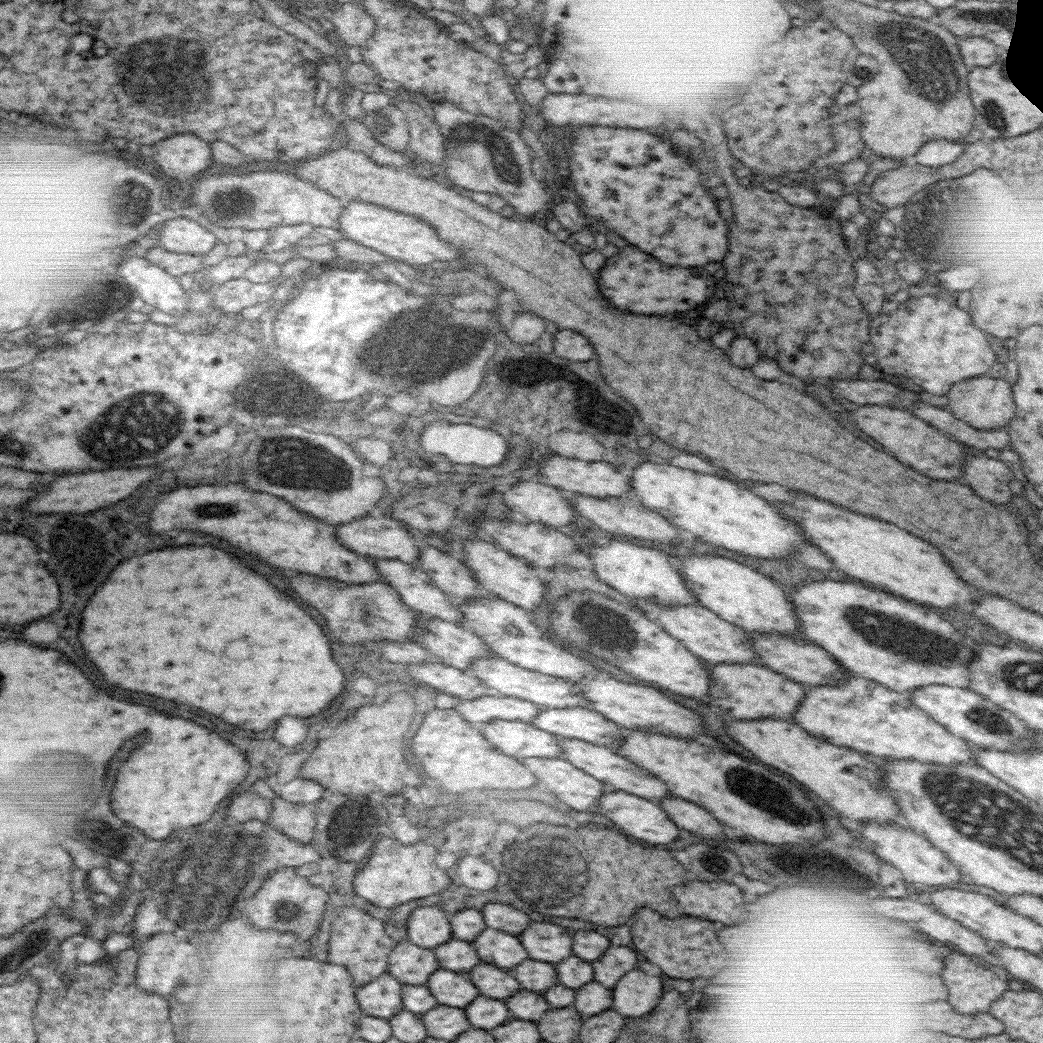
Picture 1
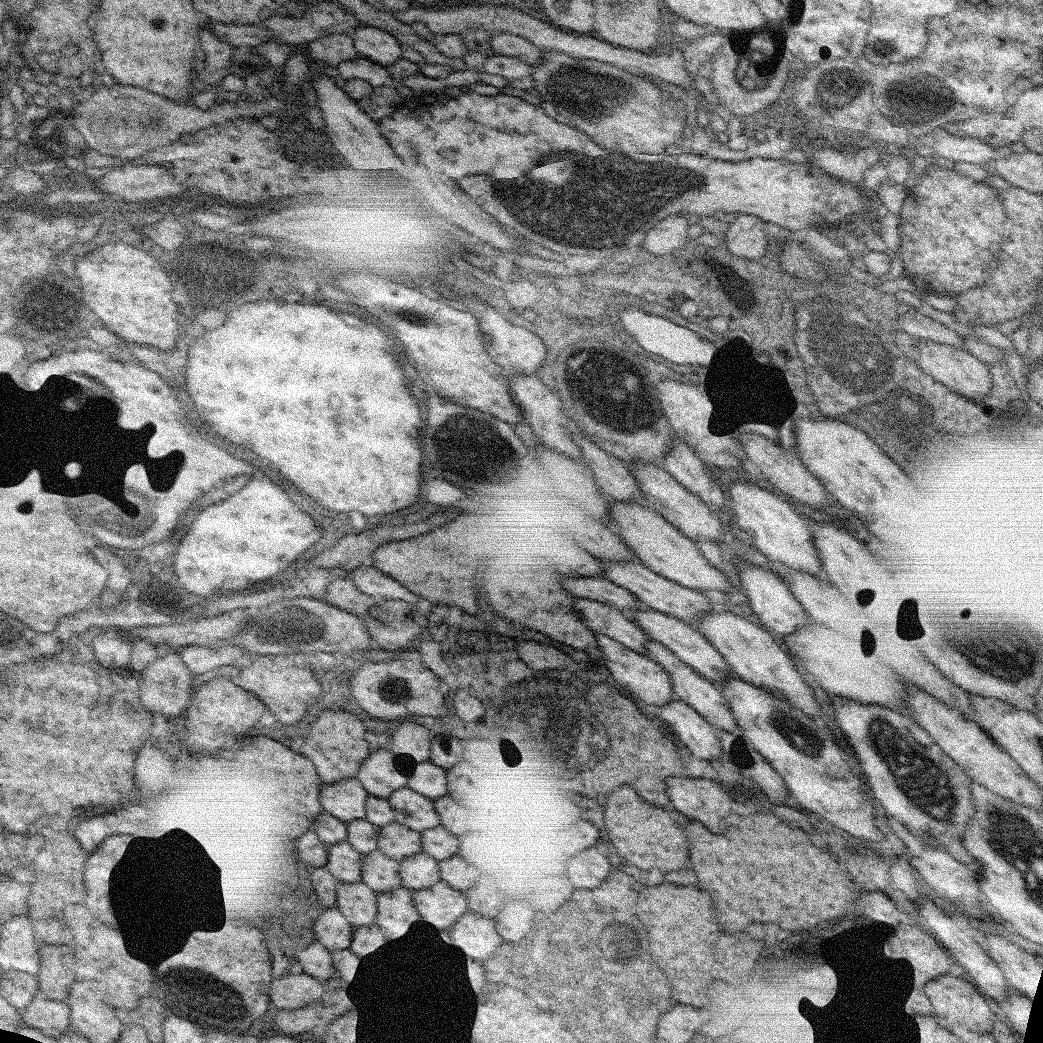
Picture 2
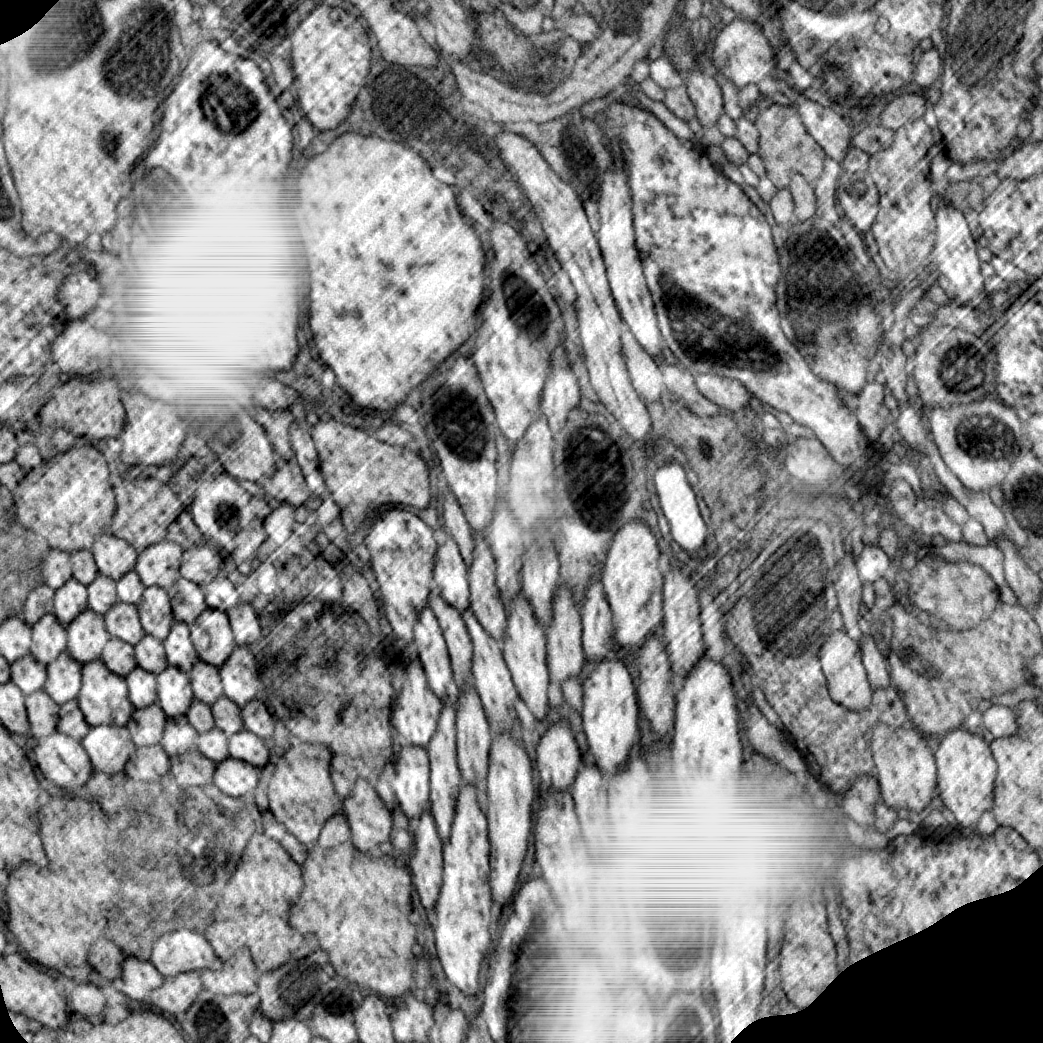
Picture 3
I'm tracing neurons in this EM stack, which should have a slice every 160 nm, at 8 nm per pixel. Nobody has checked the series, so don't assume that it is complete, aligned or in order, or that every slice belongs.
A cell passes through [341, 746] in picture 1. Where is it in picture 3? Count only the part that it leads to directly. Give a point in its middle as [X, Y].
[363, 474]

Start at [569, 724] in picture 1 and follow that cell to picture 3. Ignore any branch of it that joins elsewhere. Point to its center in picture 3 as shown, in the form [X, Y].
[472, 742]

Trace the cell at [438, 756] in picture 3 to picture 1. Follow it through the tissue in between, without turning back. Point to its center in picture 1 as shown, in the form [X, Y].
[600, 762]

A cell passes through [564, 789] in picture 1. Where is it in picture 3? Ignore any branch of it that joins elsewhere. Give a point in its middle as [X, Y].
[417, 718]

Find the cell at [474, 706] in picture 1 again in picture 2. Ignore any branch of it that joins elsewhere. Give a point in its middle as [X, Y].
[597, 588]

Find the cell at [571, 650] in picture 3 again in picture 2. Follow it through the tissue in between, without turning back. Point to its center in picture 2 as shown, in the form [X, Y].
[681, 507]

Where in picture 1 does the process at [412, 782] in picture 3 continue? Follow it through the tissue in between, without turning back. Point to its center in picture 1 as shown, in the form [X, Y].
[640, 819]

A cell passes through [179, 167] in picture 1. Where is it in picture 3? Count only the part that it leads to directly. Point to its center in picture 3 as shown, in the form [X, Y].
[742, 54]

